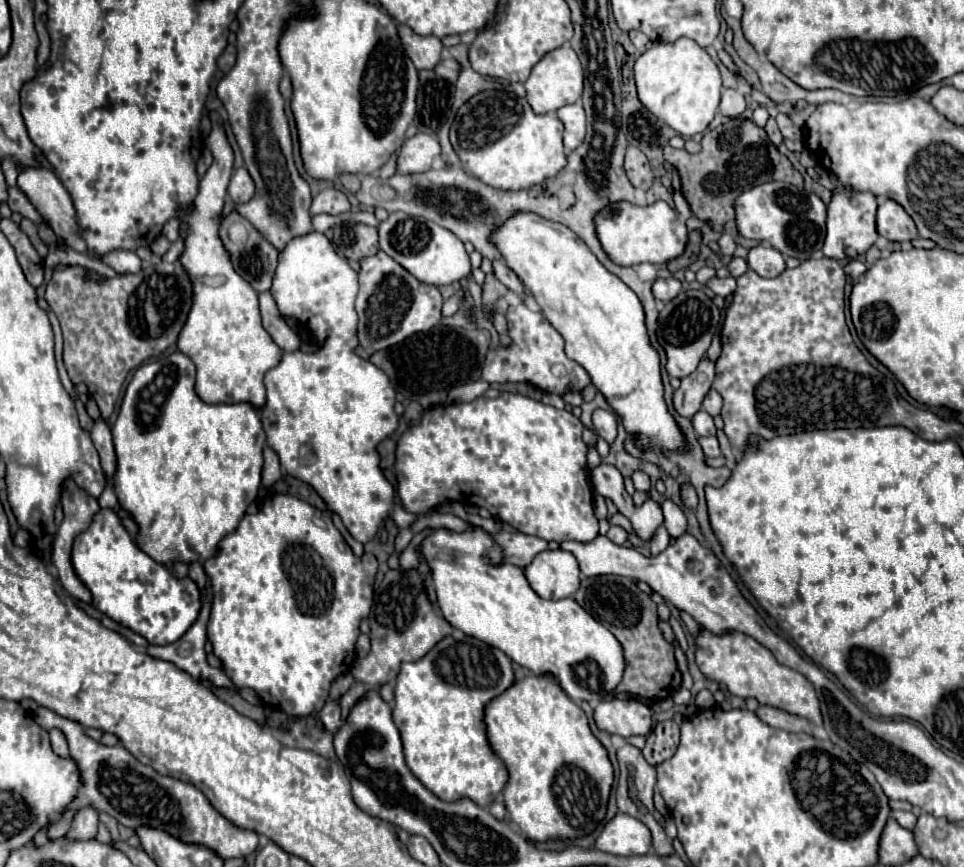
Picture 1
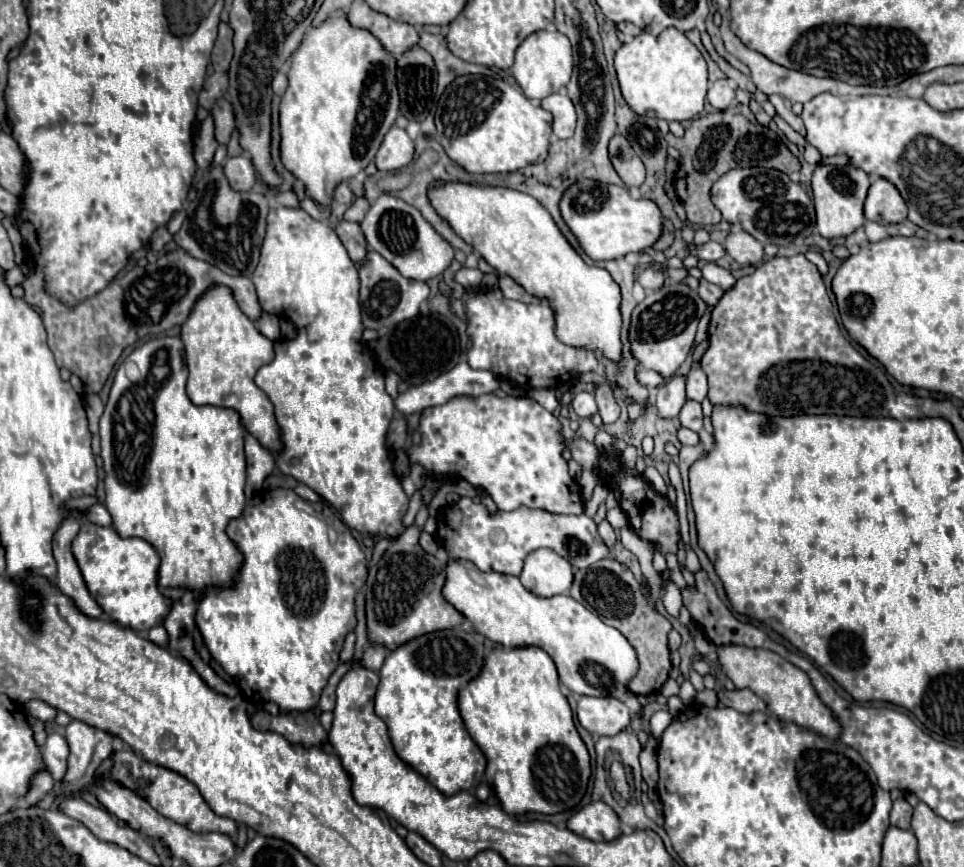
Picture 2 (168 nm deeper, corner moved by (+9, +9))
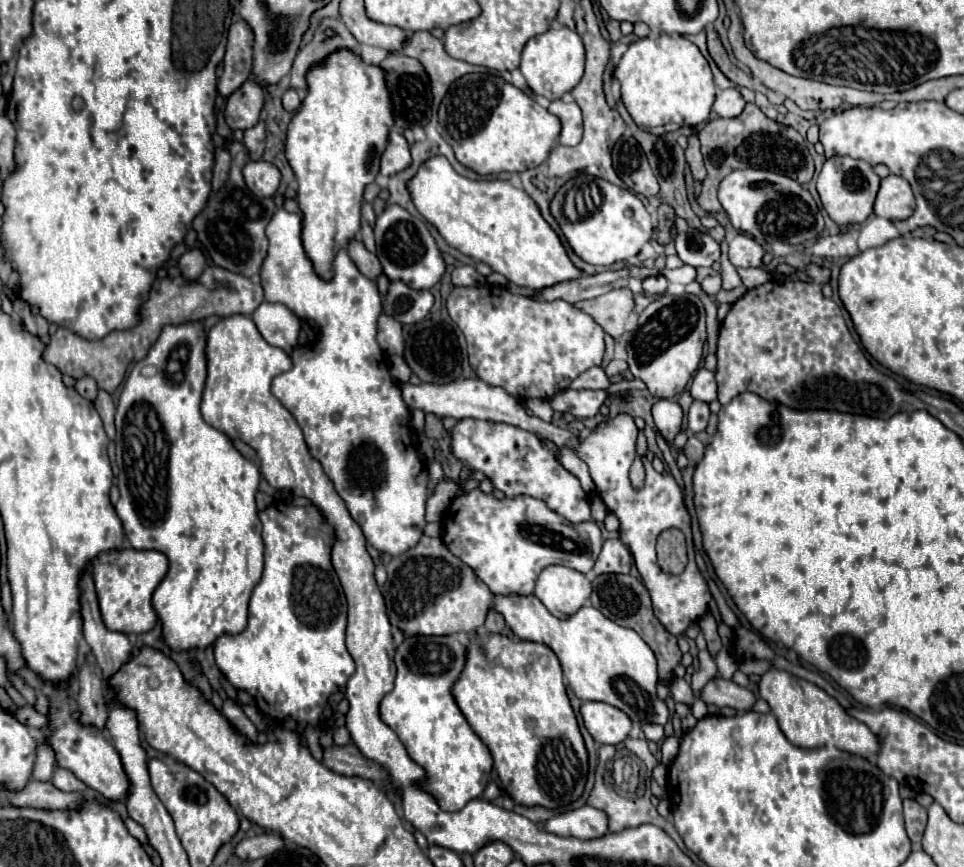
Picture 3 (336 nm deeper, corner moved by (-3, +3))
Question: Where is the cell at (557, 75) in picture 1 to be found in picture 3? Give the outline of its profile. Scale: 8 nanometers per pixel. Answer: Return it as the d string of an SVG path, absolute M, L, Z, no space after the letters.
M564 25L556 27L556 29L548 29L546 33L532 37L522 51L520 71L522 71L528 87L536 95L544 95L550 101L560 99L564 93L572 91L578 85L578 81L582 79L582 73L584 73L582 39L578 37L576 31L572 31Z

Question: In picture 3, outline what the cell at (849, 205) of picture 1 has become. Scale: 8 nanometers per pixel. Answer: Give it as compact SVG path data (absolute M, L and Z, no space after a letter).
M836 155L826 159L816 181L822 207L826 209L830 219L836 221L838 225L862 223L872 213L878 187L880 187L880 177L872 171L872 165L862 159L852 159L848 155L842 155L842 157Z

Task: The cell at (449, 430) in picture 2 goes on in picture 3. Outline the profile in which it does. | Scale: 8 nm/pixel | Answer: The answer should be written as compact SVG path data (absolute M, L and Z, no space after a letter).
M462 419L452 431L452 451L470 469L486 473L494 481L494 487L504 491L508 497L530 495L542 499L570 523L592 521L588 495L580 487L580 481L558 463L552 451L542 447L534 433L506 423Z

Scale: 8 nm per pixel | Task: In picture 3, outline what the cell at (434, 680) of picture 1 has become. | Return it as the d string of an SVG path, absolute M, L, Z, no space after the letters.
M406 635L396 647L394 663L398 669L396 685L380 701L380 717L396 731L408 757L426 771L426 781L418 785L428 791L444 811L460 811L484 791L492 771L488 747L470 729L452 697L452 685L464 667L464 645L454 635Z

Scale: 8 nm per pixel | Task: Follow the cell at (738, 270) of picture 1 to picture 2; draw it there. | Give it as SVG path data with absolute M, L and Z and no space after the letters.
M708 241L704 245L692 245L690 253L700 257L702 261L718 261L720 257L726 255L726 249L720 243L716 243L716 241Z

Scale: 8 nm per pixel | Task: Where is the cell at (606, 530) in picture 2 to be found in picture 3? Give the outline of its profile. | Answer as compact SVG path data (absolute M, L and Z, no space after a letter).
M608 539L602 545L602 551L596 559L594 571L598 575L602 575L602 573L630 573L630 565L632 565L632 555L624 547L624 543L620 539Z

